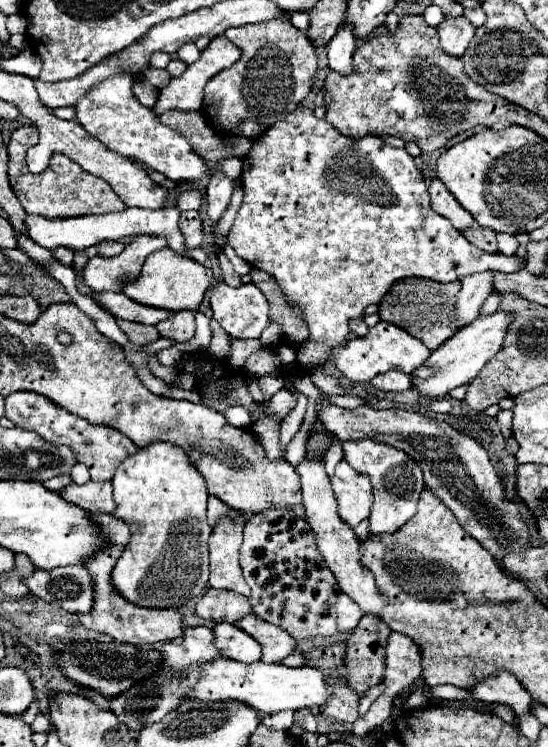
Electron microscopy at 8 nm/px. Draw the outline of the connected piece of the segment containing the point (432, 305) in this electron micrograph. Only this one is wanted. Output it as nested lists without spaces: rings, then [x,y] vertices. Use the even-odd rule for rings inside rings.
[[[402,279],[400,283],[392,285],[388,295],[380,303],[380,319],[388,321],[396,327],[402,327],[410,335],[418,337],[430,351],[436,351],[446,339],[454,337],[460,329],[456,323],[452,323],[452,315],[456,315],[452,299],[456,299],[460,291],[460,281],[450,281],[450,283],[438,283],[430,279]]]

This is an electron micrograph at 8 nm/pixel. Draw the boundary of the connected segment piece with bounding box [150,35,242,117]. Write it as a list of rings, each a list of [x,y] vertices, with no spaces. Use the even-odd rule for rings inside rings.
[[[220,35],[220,39],[214,39],[210,41],[210,45],[202,51],[200,59],[192,65],[188,65],[188,69],[180,75],[180,77],[174,77],[170,79],[168,87],[164,87],[156,99],[156,105],[150,109],[156,117],[160,117],[162,113],[166,111],[172,111],[172,109],[178,109],[178,111],[200,111],[202,109],[202,99],[204,99],[204,87],[206,83],[220,71],[232,67],[238,59],[240,59],[242,51],[238,47],[234,47],[232,43],[228,43],[228,39],[224,35]]]

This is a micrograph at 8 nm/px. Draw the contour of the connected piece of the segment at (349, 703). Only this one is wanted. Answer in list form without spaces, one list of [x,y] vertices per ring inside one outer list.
[[[338,679],[330,703],[324,705],[324,713],[342,723],[354,723],[358,719],[358,695],[346,687],[346,679]]]

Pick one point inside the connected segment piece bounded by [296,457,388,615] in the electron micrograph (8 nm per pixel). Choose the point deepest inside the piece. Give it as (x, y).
(338, 544)

